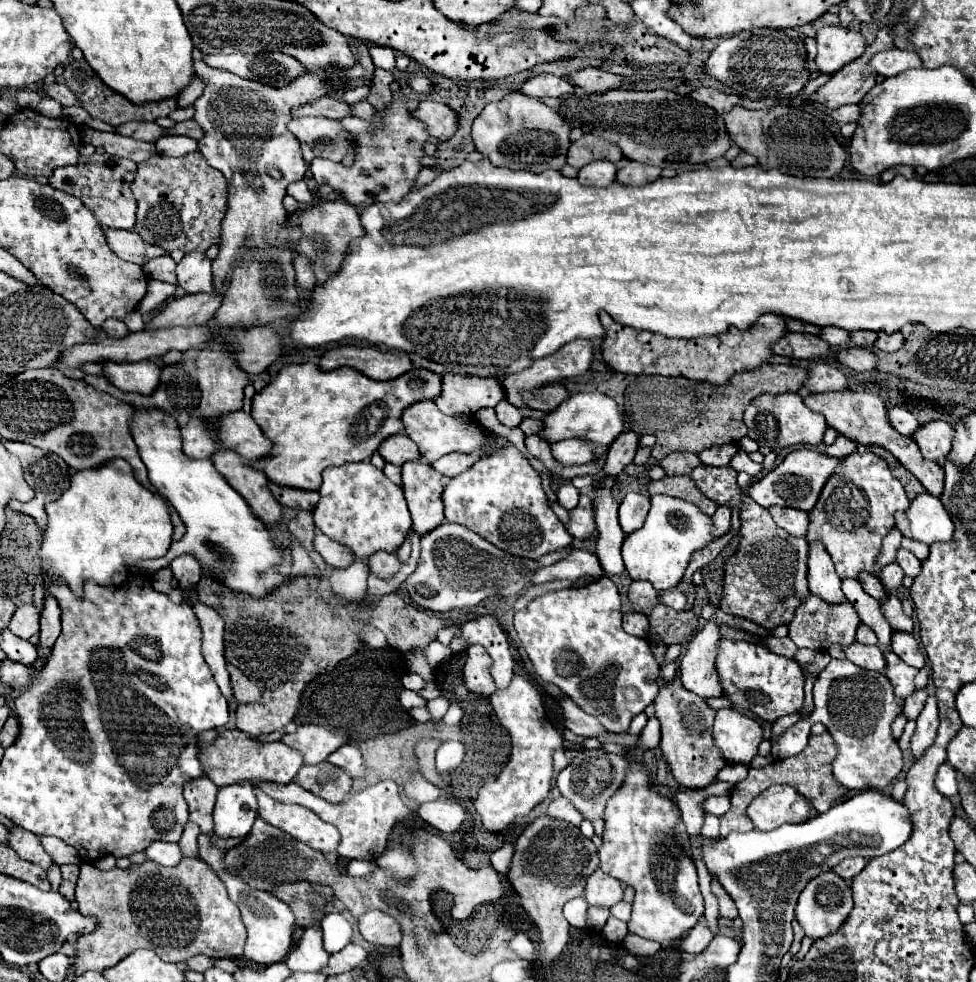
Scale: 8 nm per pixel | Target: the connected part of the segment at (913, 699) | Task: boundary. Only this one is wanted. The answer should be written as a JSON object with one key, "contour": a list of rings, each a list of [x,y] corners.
{"contour":[[[919,689],[915,691],[915,695],[909,695],[903,703],[903,715],[907,717],[907,721],[915,721],[923,709],[923,703],[927,699],[927,691]]]}

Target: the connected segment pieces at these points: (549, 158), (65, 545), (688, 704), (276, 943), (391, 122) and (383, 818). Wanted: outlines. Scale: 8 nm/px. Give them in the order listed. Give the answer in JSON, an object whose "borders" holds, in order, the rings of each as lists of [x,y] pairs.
{"borders":[[[[521,91],[507,93],[497,103],[487,103],[483,111],[473,121],[473,143],[479,153],[483,153],[495,167],[507,167],[507,169],[527,169],[533,173],[541,173],[545,169],[561,169],[567,163],[567,151],[571,147],[571,125],[559,111],[547,107],[541,99],[529,97]]],[[[115,459],[95,471],[79,471],[73,475],[71,487],[55,503],[47,503],[47,529],[41,541],[41,575],[45,579],[43,611],[41,611],[41,643],[35,661],[35,673],[43,667],[47,651],[61,633],[59,603],[51,593],[51,585],[65,583],[73,595],[83,597],[85,583],[95,581],[101,587],[113,587],[113,577],[127,567],[135,567],[145,559],[161,559],[173,543],[173,525],[163,499],[155,499],[151,491],[139,487],[131,475],[131,467],[123,459]]],[[[675,677],[671,683],[663,679],[659,683],[659,695],[655,697],[655,717],[661,723],[661,753],[667,761],[673,777],[685,789],[701,789],[713,783],[719,769],[725,767],[721,753],[711,747],[711,727],[715,711],[695,693],[685,691],[685,687]]],[[[209,835],[199,837],[199,857],[217,871],[219,879],[225,883],[225,887],[229,891],[231,901],[239,907],[239,911],[243,915],[243,925],[247,927],[247,941],[245,941],[245,953],[243,953],[245,959],[249,959],[257,965],[273,965],[277,961],[283,961],[289,953],[291,937],[295,931],[295,915],[293,915],[291,907],[267,891],[247,887],[239,877],[229,873],[223,867],[223,853],[219,853],[219,849],[215,849],[211,845]]],[[[393,99],[385,109],[377,111],[375,113],[375,119],[369,121],[369,131],[363,133],[363,135],[357,135],[355,141],[357,141],[357,153],[355,153],[355,161],[351,167],[343,165],[343,163],[335,163],[335,161],[329,161],[329,159],[315,159],[311,163],[311,175],[313,179],[321,185],[329,185],[333,187],[335,191],[341,193],[341,197],[351,203],[351,205],[369,205],[369,203],[399,203],[415,185],[415,179],[419,175],[419,171],[423,169],[423,163],[421,159],[425,157],[425,143],[429,141],[429,129],[423,121],[415,119],[413,117],[413,111],[409,109],[409,105],[405,101],[399,101],[399,99]]],[[[381,781],[373,787],[367,787],[365,791],[355,793],[343,803],[329,803],[321,797],[315,797],[311,791],[303,789],[297,783],[287,783],[287,787],[275,787],[275,783],[263,783],[259,787],[265,791],[271,799],[281,801],[281,803],[297,803],[307,809],[311,809],[315,815],[319,815],[325,823],[331,823],[339,829],[341,833],[341,843],[339,843],[339,855],[345,859],[361,859],[361,861],[375,861],[381,853],[383,847],[387,847],[387,835],[391,835],[391,827],[401,823],[411,815],[411,809],[403,803],[399,797],[399,789],[393,781]]]]}

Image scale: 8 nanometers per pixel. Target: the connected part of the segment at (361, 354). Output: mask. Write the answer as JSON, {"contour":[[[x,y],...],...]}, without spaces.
{"contour":[[[345,345],[327,351],[319,363],[321,369],[329,371],[335,367],[353,367],[375,381],[389,381],[407,373],[413,363],[407,353],[399,351],[381,351],[377,347]]]}

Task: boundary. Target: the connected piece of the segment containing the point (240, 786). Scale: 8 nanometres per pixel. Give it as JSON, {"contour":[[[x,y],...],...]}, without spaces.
{"contour":[[[235,783],[231,787],[221,787],[213,811],[215,837],[217,839],[241,839],[249,835],[253,821],[257,817],[255,789],[249,783]]]}

